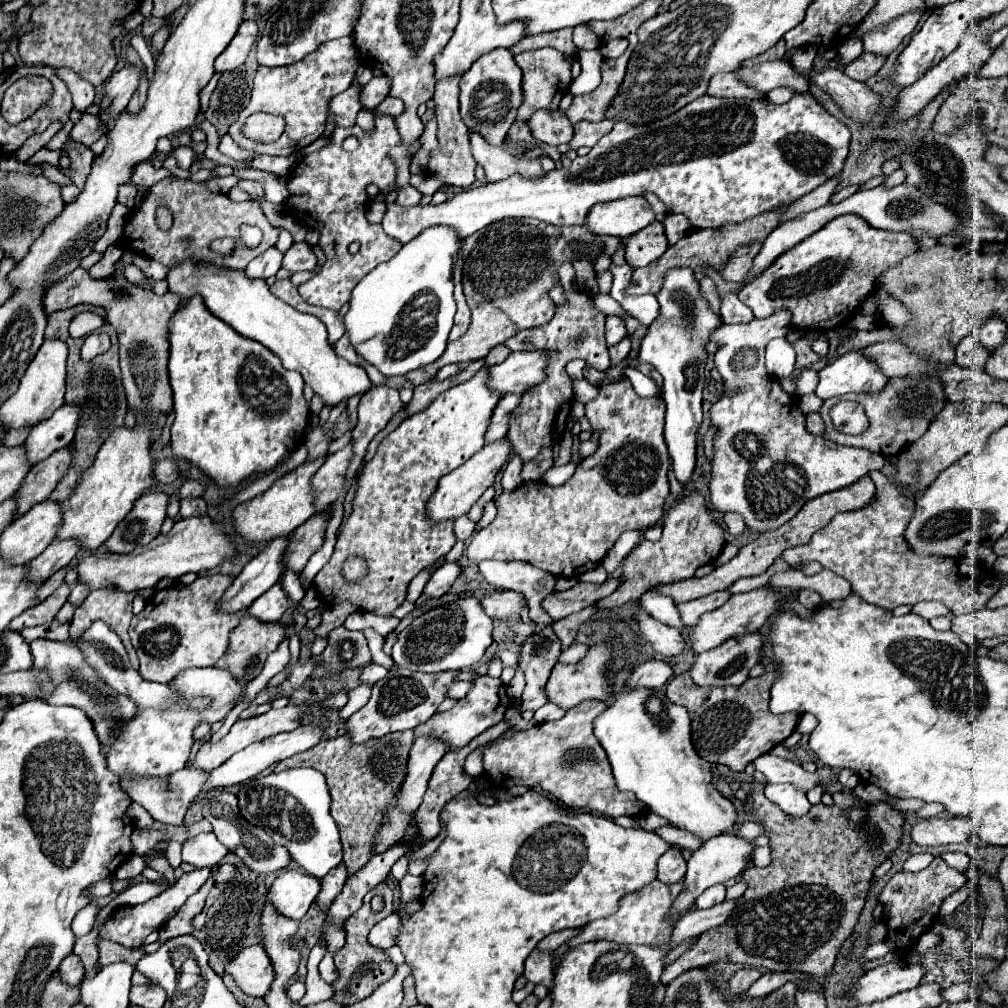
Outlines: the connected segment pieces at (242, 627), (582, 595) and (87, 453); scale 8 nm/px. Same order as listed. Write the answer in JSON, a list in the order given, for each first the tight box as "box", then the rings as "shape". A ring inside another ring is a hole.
[{"box":[216,615,290,683],"shape":[[[246,615],[240,625],[230,633],[230,645],[228,645],[228,651],[226,655],[216,663],[216,667],[224,667],[224,669],[230,669],[238,681],[242,683],[248,683],[252,681],[256,675],[260,675],[262,671],[262,665],[264,661],[268,659],[268,655],[272,651],[276,651],[276,647],[288,637],[288,629],[290,625],[286,623],[262,623],[258,621],[256,617],[252,615]]]},{"box":[544,577,620,619],"shape":[[[610,577],[604,583],[582,583],[578,581],[574,587],[562,593],[552,593],[544,599],[544,611],[554,619],[564,619],[572,613],[578,613],[586,607],[592,607],[602,597],[608,597],[616,587],[620,587],[620,577]]]},{"box":[46,305,128,501],"shape":[[[76,305],[76,307],[70,307],[66,311],[52,313],[48,317],[48,325],[46,325],[46,339],[62,339],[68,345],[68,375],[66,375],[66,395],[64,395],[64,401],[66,403],[80,403],[84,407],[84,419],[80,419],[76,437],[72,441],[72,445],[74,445],[74,459],[72,459],[70,471],[64,477],[64,481],[60,481],[58,487],[50,495],[50,499],[56,499],[56,501],[64,501],[64,499],[68,499],[76,491],[76,485],[78,485],[82,473],[86,469],[90,469],[90,465],[94,463],[96,453],[102,447],[102,443],[106,441],[106,437],[116,427],[120,427],[124,423],[124,415],[126,415],[126,407],[128,407],[126,393],[124,393],[124,387],[122,387],[122,381],[120,381],[118,347],[116,347],[114,329],[112,329],[112,325],[104,323],[104,333],[110,335],[112,347],[104,355],[96,357],[94,361],[82,363],[80,361],[80,347],[82,347],[84,341],[82,339],[72,339],[68,335],[68,323],[80,311],[90,311],[90,313],[96,313],[100,317],[106,317],[106,311],[102,307],[96,307],[96,305]]]}]

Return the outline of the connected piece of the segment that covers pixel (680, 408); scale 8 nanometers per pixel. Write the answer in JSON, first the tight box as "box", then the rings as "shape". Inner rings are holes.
{"box":[638,269,720,487],"shape":[[[670,269],[664,287],[656,295],[656,299],[660,303],[660,315],[648,327],[648,333],[642,339],[638,359],[654,365],[664,377],[662,385],[662,399],[666,401],[664,437],[668,453],[672,457],[674,475],[680,481],[680,485],[686,487],[688,483],[692,483],[692,475],[696,469],[696,437],[702,425],[702,389],[706,365],[704,343],[708,341],[710,331],[720,327],[720,319],[716,313],[708,309],[690,269]]]}

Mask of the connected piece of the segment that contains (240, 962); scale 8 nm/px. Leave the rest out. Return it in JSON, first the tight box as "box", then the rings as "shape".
{"box":[226,945,274,997],"shape":[[[262,945],[242,949],[240,955],[226,965],[226,973],[234,977],[234,981],[244,993],[254,997],[264,997],[272,987],[274,977],[272,961],[268,961]]]}

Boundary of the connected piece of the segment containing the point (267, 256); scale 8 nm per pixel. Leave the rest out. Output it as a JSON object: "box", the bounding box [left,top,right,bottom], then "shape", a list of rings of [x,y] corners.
{"box":[246,247,282,279],"shape":[[[272,247],[272,249],[264,251],[262,255],[258,255],[252,263],[248,263],[246,275],[252,279],[268,279],[268,277],[276,275],[280,265],[282,265],[282,253],[276,247]]]}

